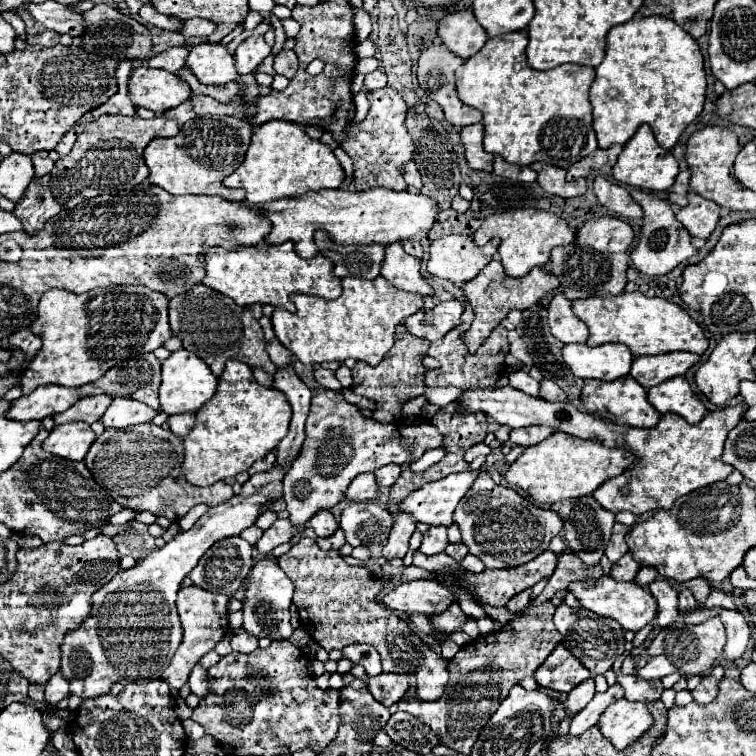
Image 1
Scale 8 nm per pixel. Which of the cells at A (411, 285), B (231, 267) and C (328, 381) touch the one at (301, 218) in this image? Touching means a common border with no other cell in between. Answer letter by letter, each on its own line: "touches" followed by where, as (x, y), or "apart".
A: touches (392, 243)
B: touches (294, 248)
C: apart

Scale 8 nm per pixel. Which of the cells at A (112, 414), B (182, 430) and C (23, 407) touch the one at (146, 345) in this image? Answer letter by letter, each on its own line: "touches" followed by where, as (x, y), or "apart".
A: apart
B: apart
C: touches (50, 384)

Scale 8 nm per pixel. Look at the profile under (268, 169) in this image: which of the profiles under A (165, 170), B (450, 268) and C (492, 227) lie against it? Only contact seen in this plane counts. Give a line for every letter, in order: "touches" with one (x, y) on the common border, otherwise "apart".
A: touches (238, 167)
B: apart
C: apart

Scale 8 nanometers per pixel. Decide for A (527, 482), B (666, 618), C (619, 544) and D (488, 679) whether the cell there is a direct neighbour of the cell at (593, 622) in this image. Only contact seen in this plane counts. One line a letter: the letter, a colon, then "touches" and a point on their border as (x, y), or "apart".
A: apart
B: apart
C: apart
D: touches (556, 626)

